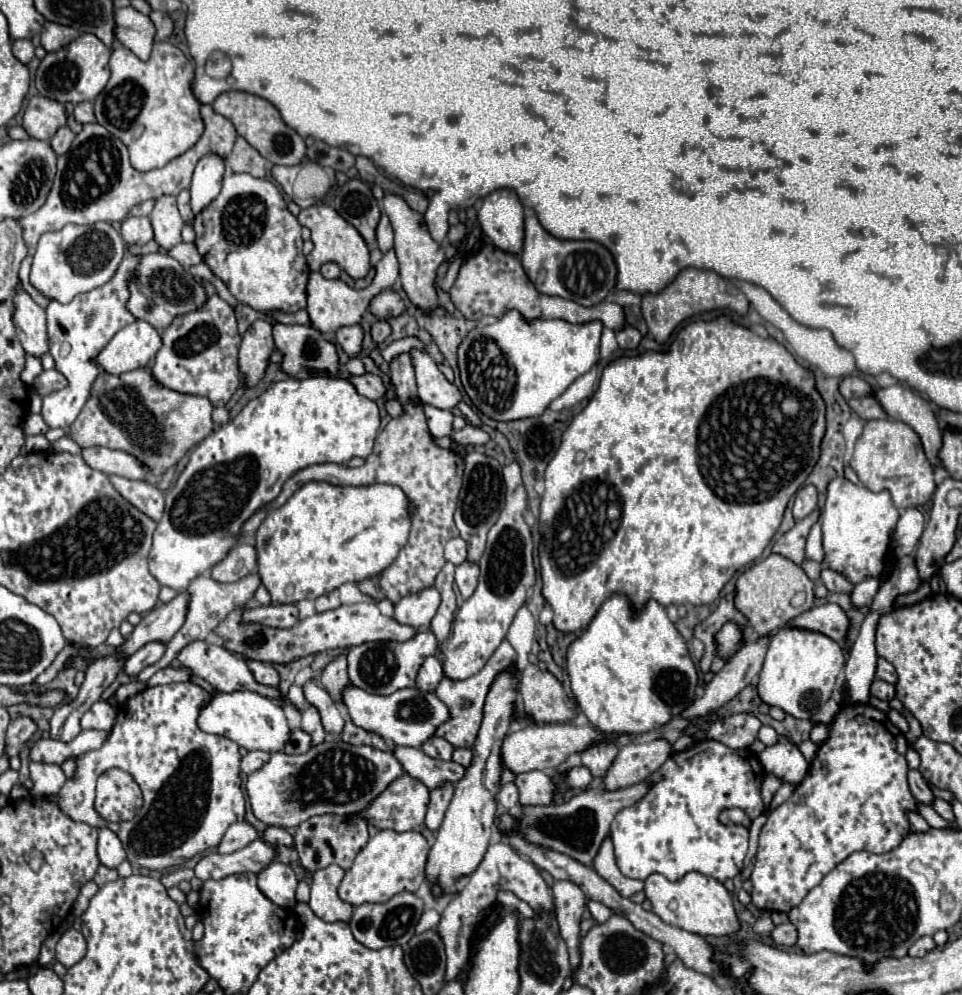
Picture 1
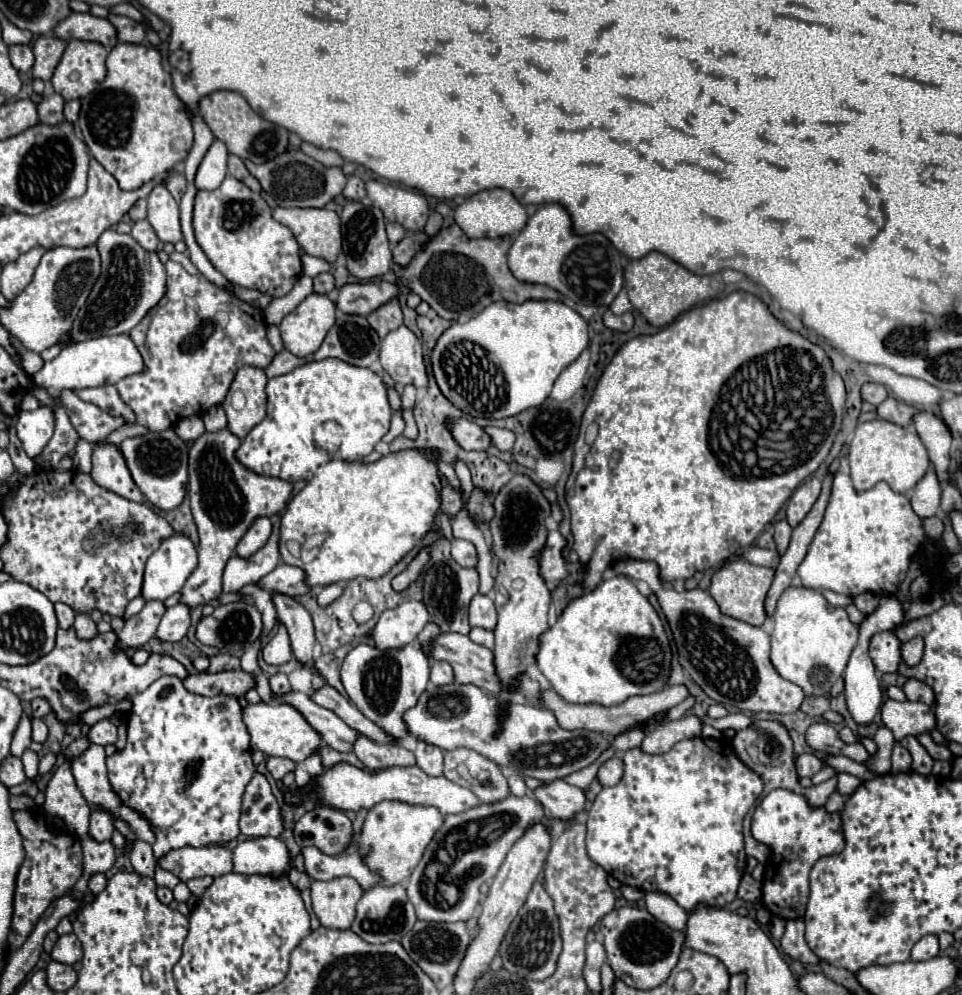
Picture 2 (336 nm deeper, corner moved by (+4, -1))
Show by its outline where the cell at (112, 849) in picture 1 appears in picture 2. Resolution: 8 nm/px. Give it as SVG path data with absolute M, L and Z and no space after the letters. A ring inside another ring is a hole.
M94 809L90 815L90 835L96 841L108 841L114 833L114 819L104 809Z

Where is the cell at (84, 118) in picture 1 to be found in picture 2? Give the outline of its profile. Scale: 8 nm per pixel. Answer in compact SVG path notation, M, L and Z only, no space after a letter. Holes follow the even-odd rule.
M66 101L64 103L64 117L66 117L66 121L76 123L78 113L80 113L80 101Z

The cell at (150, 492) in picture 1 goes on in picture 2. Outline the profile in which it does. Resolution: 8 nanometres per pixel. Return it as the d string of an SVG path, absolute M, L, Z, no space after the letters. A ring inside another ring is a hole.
M96 443L94 445L92 479L100 487L104 487L104 489L108 489L124 499L130 499L130 501L144 499L144 495L140 493L140 489L132 481L126 459L124 459L118 445L112 445L112 443Z

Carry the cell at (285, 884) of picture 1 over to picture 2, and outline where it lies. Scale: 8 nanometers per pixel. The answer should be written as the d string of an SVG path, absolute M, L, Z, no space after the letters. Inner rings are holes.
M280 837L246 839L234 849L234 873L284 875L288 873L288 849Z

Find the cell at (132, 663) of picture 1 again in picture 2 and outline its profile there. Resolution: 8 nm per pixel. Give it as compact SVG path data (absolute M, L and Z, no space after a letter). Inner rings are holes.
M178 603L164 613L156 637L160 641L180 641L186 635L188 627L190 627L190 607L186 607L186 603Z

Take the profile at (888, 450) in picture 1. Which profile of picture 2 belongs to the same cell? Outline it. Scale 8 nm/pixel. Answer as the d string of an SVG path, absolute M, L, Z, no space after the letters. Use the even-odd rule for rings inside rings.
M874 419L860 423L854 431L850 445L850 477L856 491L866 491L878 481L886 481L896 493L910 493L930 467L928 451L912 427L900 427L896 423Z

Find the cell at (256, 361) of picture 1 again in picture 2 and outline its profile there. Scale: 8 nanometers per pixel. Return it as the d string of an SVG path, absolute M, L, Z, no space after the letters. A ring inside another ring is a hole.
M242 367L236 373L234 383L222 403L228 417L228 431L240 439L244 439L248 431L266 417L266 381L268 379L262 369ZM232 406L235 409L232 409ZM237 409L240 411L236 411Z

